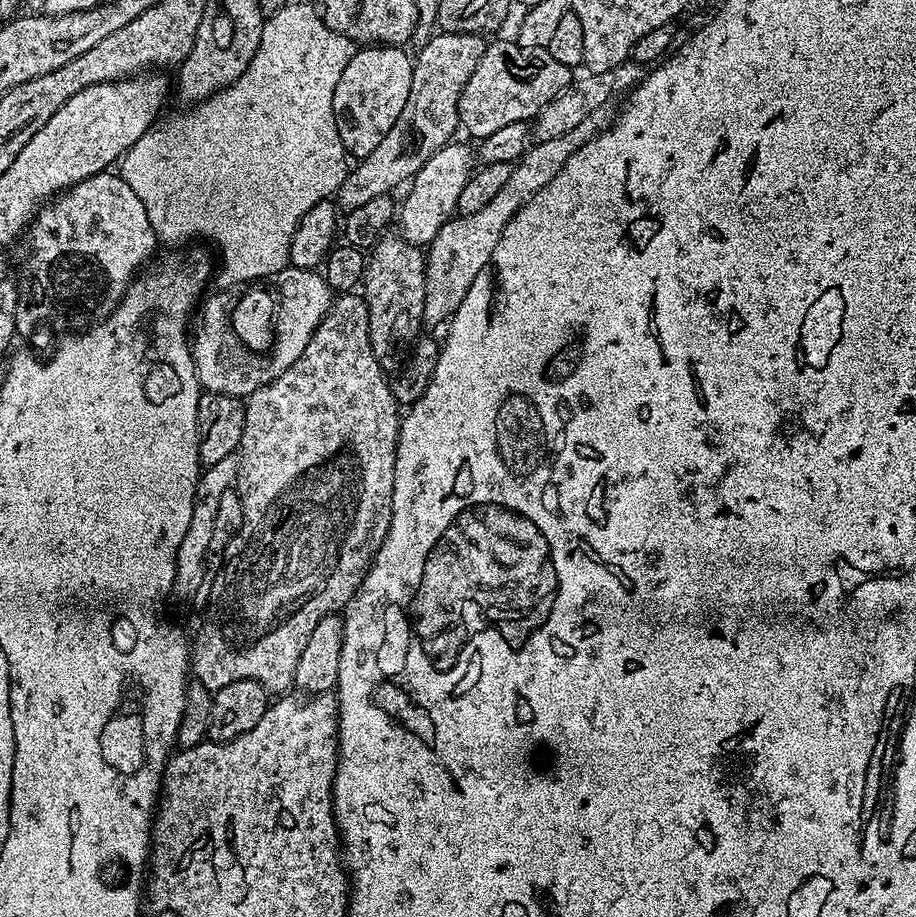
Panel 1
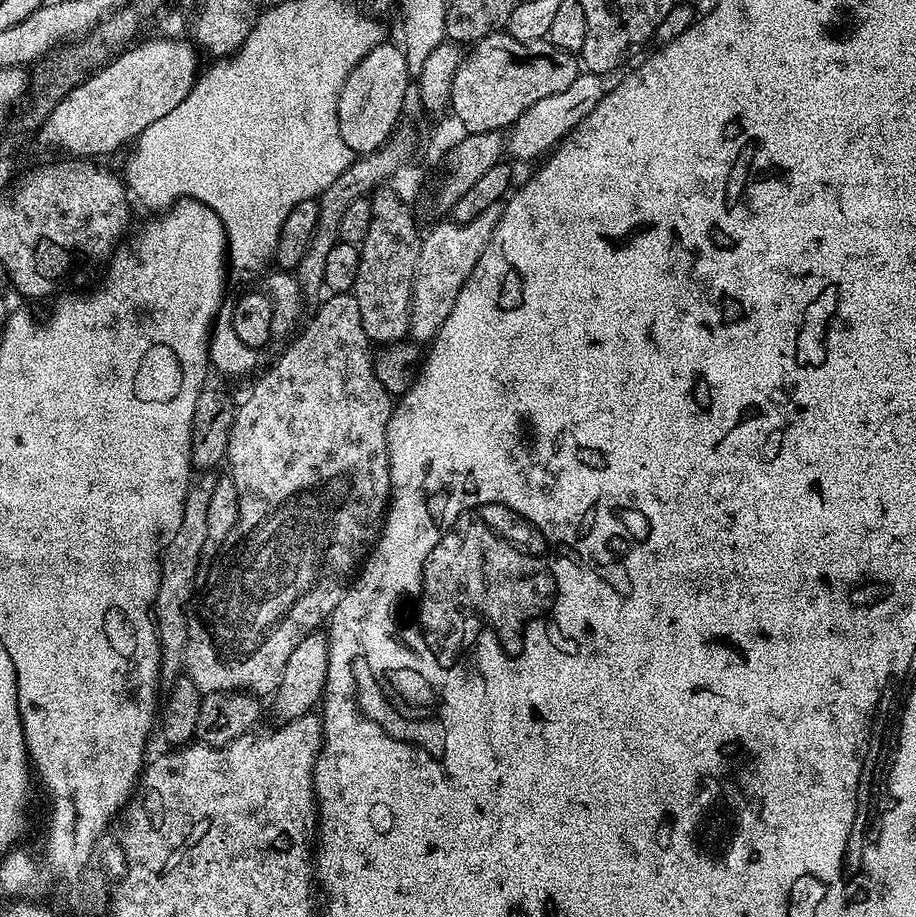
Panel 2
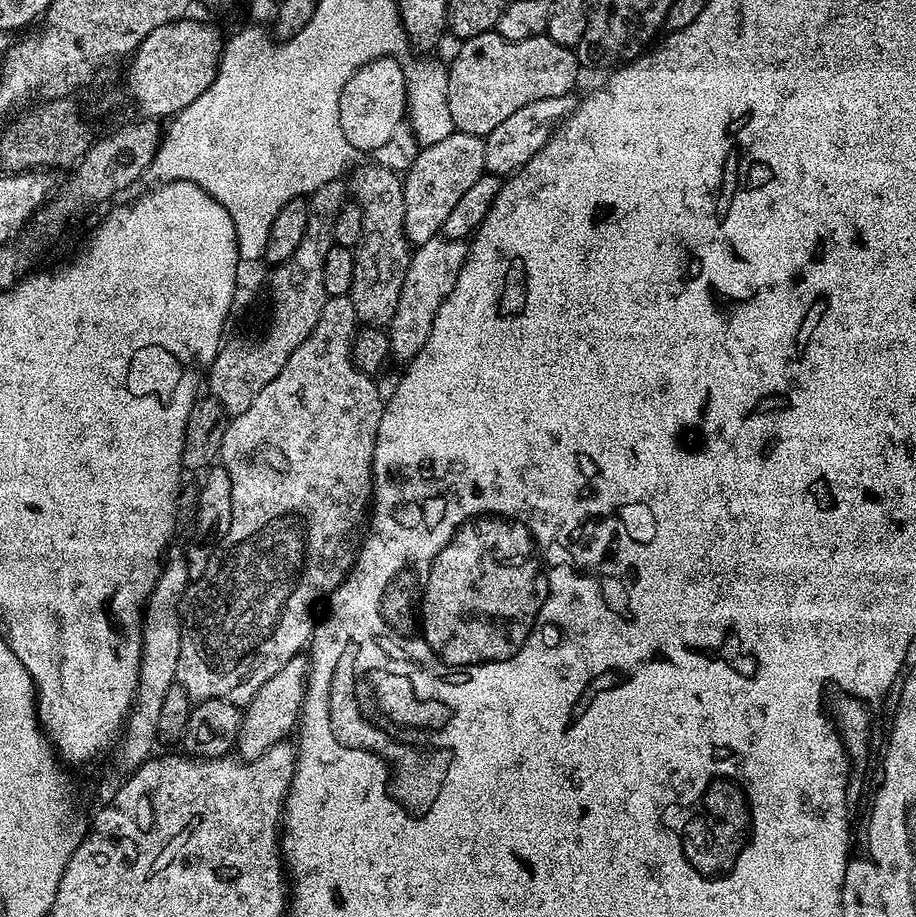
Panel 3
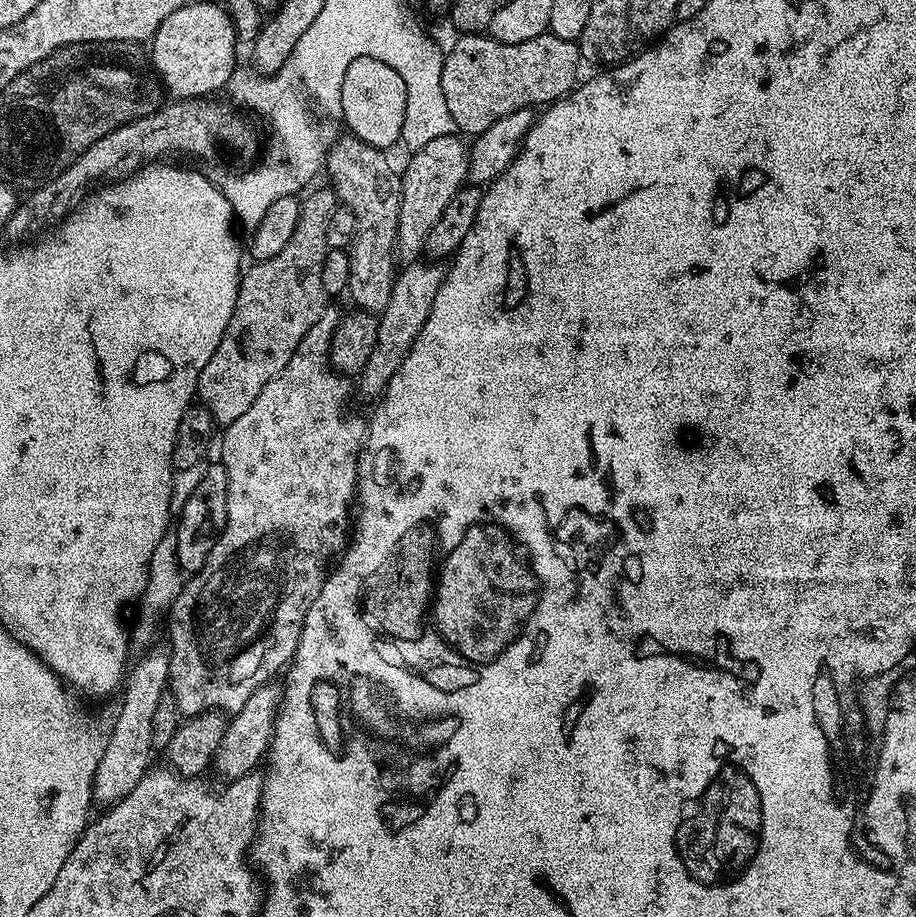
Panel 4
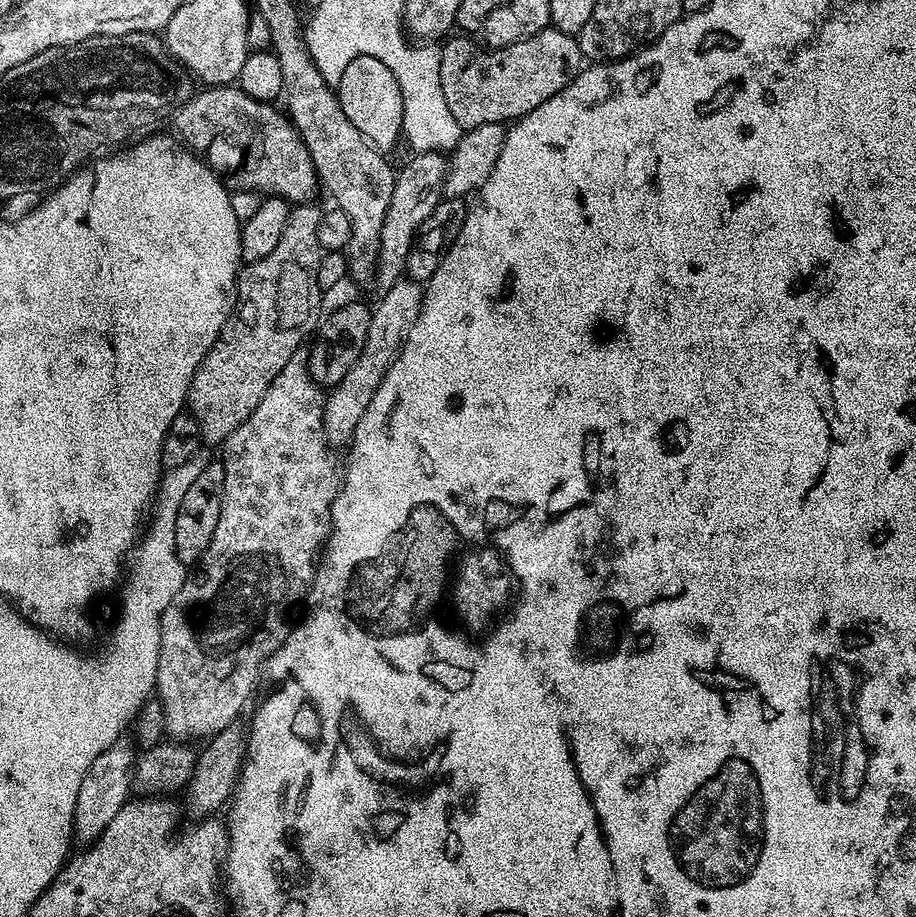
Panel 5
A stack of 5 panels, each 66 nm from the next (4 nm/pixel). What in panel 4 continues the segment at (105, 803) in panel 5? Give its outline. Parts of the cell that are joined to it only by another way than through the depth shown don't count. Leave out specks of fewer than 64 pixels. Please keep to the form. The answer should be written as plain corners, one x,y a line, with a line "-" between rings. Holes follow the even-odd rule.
152,648
131,669
127,679
124,701
120,704
120,713
112,724
112,732
107,733
102,758
98,762
98,770
92,779
92,794
95,803
100,806
111,806
126,798
153,763
152,755
152,719
158,710
158,702
166,695
168,688
168,648

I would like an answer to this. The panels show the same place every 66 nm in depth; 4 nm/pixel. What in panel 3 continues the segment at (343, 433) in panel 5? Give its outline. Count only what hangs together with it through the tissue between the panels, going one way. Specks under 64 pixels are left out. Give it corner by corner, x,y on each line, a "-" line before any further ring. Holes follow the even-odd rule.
443,234
419,245
411,253
397,309
394,310
392,320
386,325
388,351
393,361
411,361
412,357
420,353
422,346
426,346
430,330
434,326
434,314
438,314
438,306
442,306
450,290
454,290
454,282
458,282
458,274
467,256
468,244
465,241
450,240

